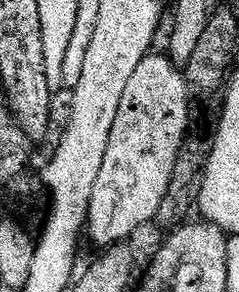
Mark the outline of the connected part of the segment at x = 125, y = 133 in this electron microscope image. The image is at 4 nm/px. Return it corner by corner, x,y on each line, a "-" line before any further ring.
149,53
134,69
130,81
126,84
126,90
122,92
122,105
118,105
118,117
114,117
114,129
110,129
110,141
106,141
106,157
102,157
102,170
98,172
98,181
94,181
94,197
90,197
90,209
88,210
88,221
86,224
87,238
92,238
100,246
100,249
107,249
115,244
131,240
131,235
139,227
147,225
151,219
155,220
160,214
160,206
166,197
166,189
170,189
170,179
174,177
174,165
178,161
178,153
184,144
184,136
188,133
188,83
184,79
183,70
168,58
167,54

